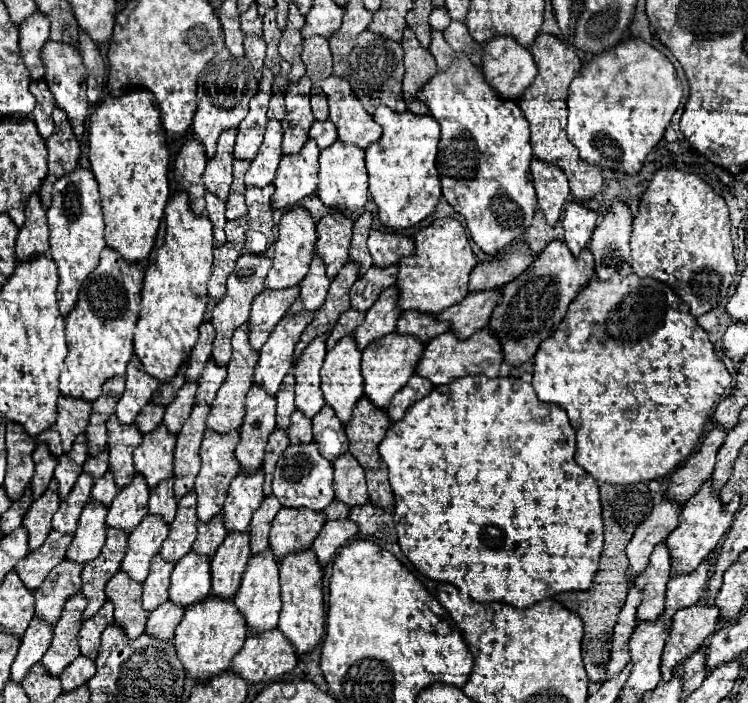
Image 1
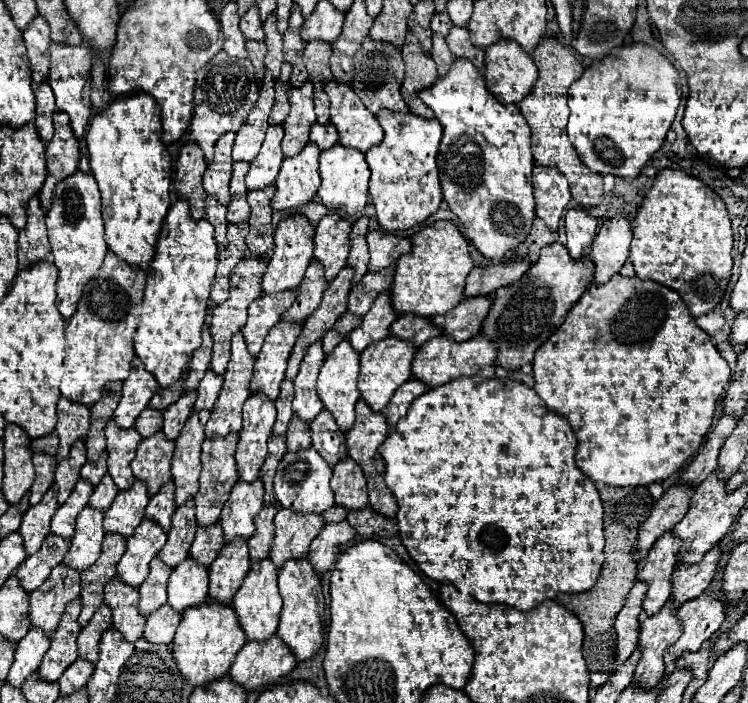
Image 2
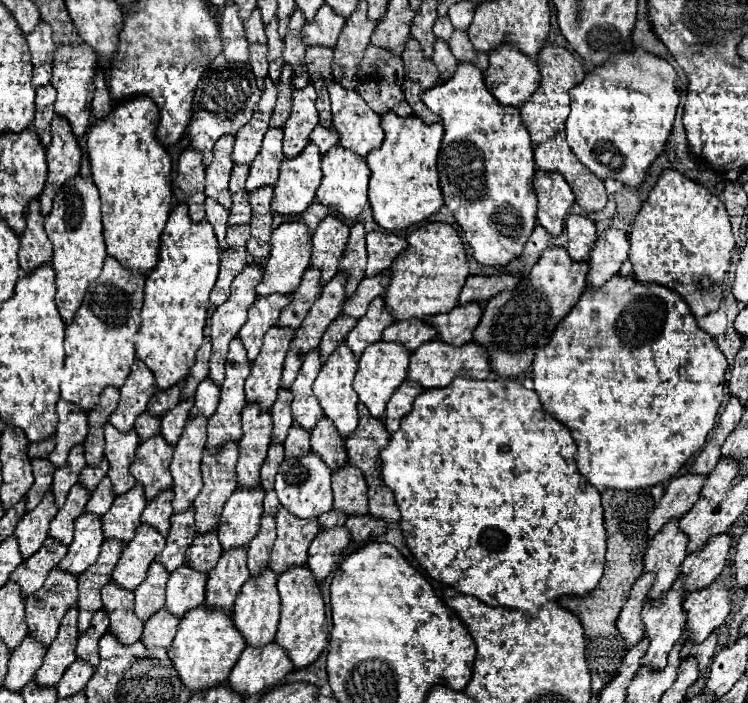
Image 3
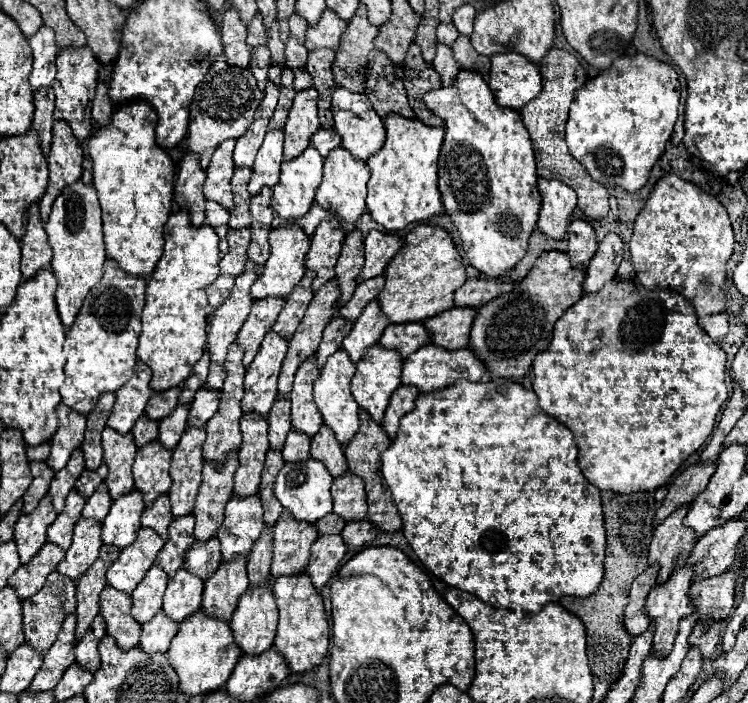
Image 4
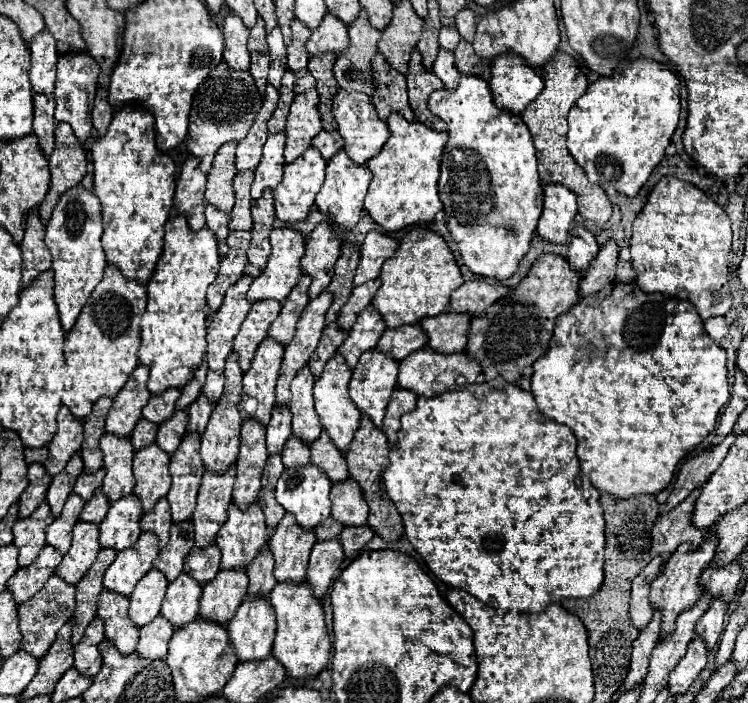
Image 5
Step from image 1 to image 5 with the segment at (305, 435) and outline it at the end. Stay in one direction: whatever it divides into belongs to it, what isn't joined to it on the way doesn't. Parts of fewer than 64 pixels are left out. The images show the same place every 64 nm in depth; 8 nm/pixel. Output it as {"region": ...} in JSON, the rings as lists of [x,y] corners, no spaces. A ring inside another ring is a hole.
{"region":[[[292,434],[290,440],[286,442],[286,448],[282,450],[282,462],[286,468],[308,464],[310,462],[308,444],[302,444],[302,440],[298,440],[298,436]]]}

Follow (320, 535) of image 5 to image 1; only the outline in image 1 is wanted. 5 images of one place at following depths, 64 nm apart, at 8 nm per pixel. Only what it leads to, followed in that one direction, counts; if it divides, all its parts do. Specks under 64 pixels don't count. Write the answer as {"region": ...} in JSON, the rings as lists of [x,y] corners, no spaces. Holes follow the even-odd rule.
{"region":[[[334,500],[334,504],[330,504],[330,506],[324,510],[324,514],[328,516],[328,520],[342,520],[342,518],[348,518],[350,506]]]}

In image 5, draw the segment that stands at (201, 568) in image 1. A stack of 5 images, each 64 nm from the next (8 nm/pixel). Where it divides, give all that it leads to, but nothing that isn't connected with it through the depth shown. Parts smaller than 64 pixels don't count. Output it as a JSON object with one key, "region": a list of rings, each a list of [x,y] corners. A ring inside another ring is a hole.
{"region":[[[180,574],[168,584],[160,616],[170,620],[176,628],[194,622],[198,618],[198,602],[202,596],[202,584],[188,574]]]}

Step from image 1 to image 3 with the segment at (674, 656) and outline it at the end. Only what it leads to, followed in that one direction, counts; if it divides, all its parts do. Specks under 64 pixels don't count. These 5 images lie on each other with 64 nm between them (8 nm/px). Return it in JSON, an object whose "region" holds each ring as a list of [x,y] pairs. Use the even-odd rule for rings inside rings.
{"region":[[[712,582],[702,592],[692,592],[684,600],[686,612],[686,642],[704,642],[730,612],[730,590],[726,582]]]}

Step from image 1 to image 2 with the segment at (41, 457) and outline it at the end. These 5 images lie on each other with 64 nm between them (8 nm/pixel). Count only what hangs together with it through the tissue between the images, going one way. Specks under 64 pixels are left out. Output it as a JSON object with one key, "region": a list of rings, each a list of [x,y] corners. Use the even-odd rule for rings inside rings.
{"region":[[[34,454],[32,462],[34,462],[34,468],[36,468],[36,480],[30,488],[30,504],[34,506],[42,500],[46,490],[52,486],[58,460],[54,460],[54,456],[48,456],[48,454]]]}

